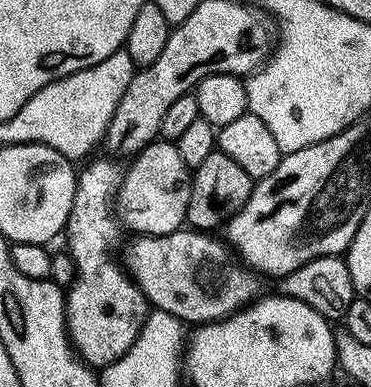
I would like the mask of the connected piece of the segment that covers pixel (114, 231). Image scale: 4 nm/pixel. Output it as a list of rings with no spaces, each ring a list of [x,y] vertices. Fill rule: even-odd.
[[[87,165],[84,169],[80,168],[75,178],[73,211],[69,211],[65,230],[65,249],[75,265],[74,280],[65,293],[67,338],[71,341],[71,348],[96,371],[112,365],[114,361],[121,359],[121,355],[125,355],[125,351],[129,351],[129,347],[133,347],[149,312],[146,295],[128,277],[127,270],[123,268],[117,253],[114,253],[115,248],[120,248],[119,233],[121,234],[121,226],[115,216],[112,194],[95,193],[94,167]]]

